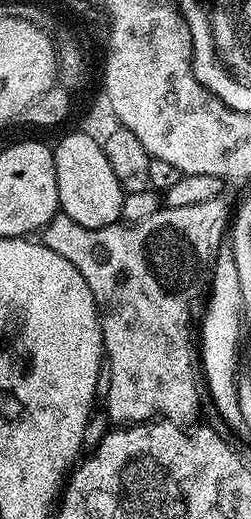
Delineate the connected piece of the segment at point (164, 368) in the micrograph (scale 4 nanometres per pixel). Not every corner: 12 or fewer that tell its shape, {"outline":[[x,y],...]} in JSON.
{"outline":[[223,197],[135,224],[59,215],[116,426],[199,413]]}

